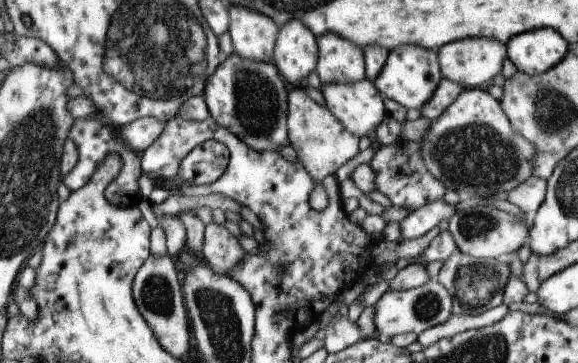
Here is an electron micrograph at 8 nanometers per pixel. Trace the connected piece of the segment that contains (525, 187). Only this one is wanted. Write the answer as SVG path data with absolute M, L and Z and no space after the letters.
M531 176L527 181L523 181L519 187L507 191L506 195L500 194L499 198L506 198L525 212L529 219L537 213L546 196L547 180L541 177Z

